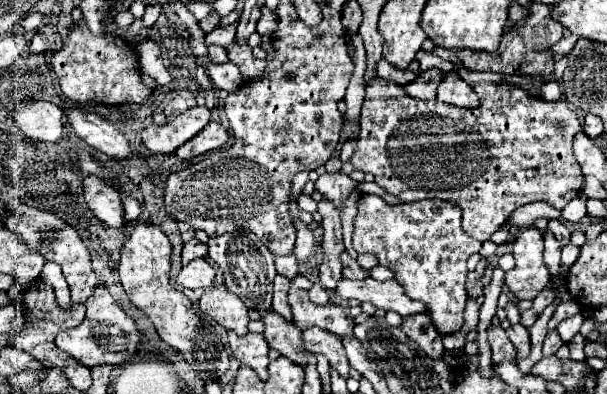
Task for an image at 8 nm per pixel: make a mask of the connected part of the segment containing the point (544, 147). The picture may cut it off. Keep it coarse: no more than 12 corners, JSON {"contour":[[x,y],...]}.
{"contour":[[366,85],[352,165],[488,241],[584,185],[566,101]]}

